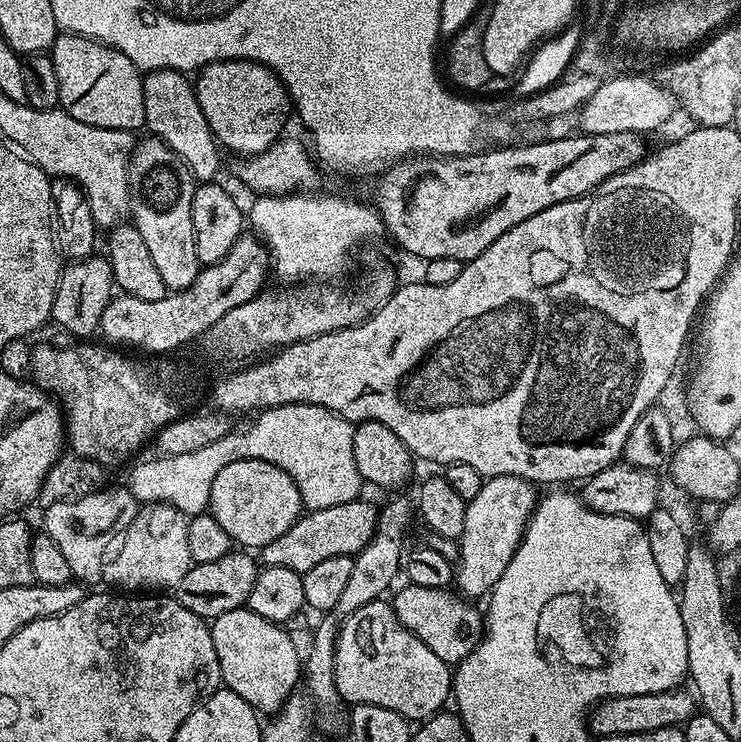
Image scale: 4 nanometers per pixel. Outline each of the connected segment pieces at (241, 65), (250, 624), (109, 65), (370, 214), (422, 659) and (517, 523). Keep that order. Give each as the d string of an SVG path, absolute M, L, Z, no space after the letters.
M219 60L199 69L194 76L198 106L206 114L206 122L216 135L221 149L237 152L247 158L262 154L281 139L284 119L293 111L284 83L265 64L253 60Z
M246 606L226 610L226 614L211 621L210 627L223 687L238 694L257 713L279 712L302 680L302 652L284 633L285 629L266 618L258 618Z
M60 34L50 45L54 74L58 74L59 107L90 126L113 128L123 132L143 129L144 82L139 68L117 48L85 36Z
M289 194L286 196L257 195L252 209L247 209L253 233L262 241L270 257L271 271L280 282L332 282L348 268L352 260L352 251L359 244L372 240L375 236L384 236L384 219L371 203L363 204L360 200L343 200L340 196L308 196L312 194Z
M387 599L354 610L340 626L340 637L336 639L336 689L345 705L386 706L386 710L402 714L409 722L423 722L441 711L447 700L449 703L453 675L453 669L426 642L398 622Z
M489 476L482 490L466 503L466 522L458 541L460 564L454 568L454 588L465 598L487 597L502 578L502 570L510 566L510 558L520 546L520 537L528 526L528 518L538 503L538 488L520 476Z

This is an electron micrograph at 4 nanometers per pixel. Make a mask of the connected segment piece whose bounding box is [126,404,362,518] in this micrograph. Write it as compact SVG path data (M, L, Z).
M279 404L276 408L263 409L256 418L257 420L245 432L231 430L225 437L219 438L208 446L199 447L198 450L187 451L186 454L174 457L162 457L156 454L152 456L153 460L144 460L141 464L133 463L132 473L126 480L126 487L131 490L134 498L141 505L166 503L176 507L187 518L203 516L208 512L210 486L214 486L214 478L218 478L218 470L230 466L230 462L261 460L286 470L286 474L294 478L300 496L304 499L305 509L338 506L361 495L362 481L358 474L358 466L354 466L353 421L313 404Z

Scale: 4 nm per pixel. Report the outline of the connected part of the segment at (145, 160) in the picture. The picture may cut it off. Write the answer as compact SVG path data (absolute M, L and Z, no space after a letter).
M147 138L135 145L132 161L128 164L128 189L130 190L130 216L138 234L146 241L150 258L162 274L162 282L172 292L188 288L202 269L198 246L194 246L194 218L192 199L198 181L192 177L186 162L160 140Z

